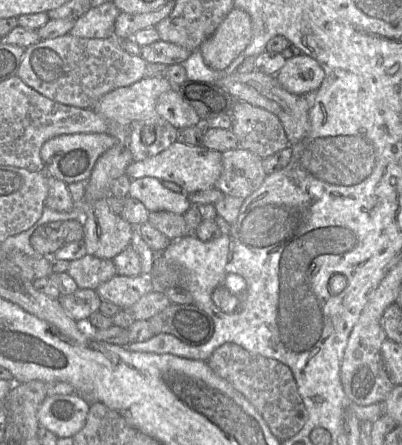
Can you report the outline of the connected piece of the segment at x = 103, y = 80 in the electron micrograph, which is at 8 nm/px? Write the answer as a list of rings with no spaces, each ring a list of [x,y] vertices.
[[[67,33],[53,39],[39,40],[26,47],[16,75],[51,100],[93,109],[103,95],[144,78],[146,65],[145,59],[127,53],[114,37],[81,38]]]

